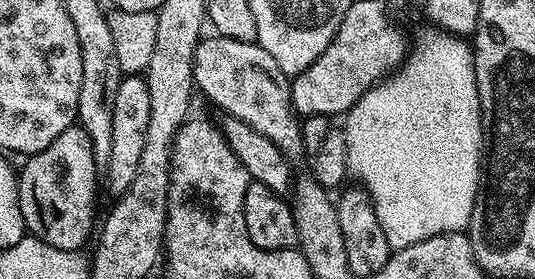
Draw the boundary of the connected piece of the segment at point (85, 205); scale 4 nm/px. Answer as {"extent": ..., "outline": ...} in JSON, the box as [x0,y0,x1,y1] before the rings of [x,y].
{"extent":[18,124,95,251],"outline":[[[76,124],[65,128],[49,148],[30,155],[18,171],[19,203],[23,225],[34,237],[62,250],[78,251],[87,242],[95,210],[93,140]]]}

